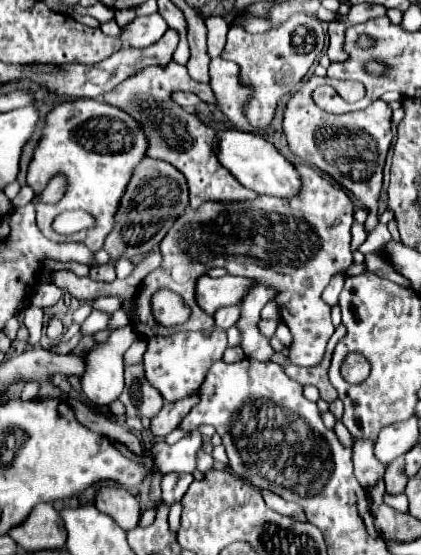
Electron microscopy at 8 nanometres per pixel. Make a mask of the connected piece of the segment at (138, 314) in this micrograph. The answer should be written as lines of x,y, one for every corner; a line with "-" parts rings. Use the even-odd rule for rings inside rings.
294,164
302,176
302,192
290,200
282,198
270,198
270,196
260,196
258,200
252,200
250,204
204,204
198,210
190,210
190,216
182,216
176,220
174,228
166,234
166,238
160,244
160,252
164,256
164,262
158,270
150,272
134,296
134,310
132,310
132,328
136,334
144,340
152,336
168,336
172,332
182,332
182,330
210,330
214,326
214,318
208,316
196,302
196,280
206,274
210,268
222,266
234,276
250,276
256,278
260,284
274,286
280,290
278,294
278,306
282,320
292,332
292,346
288,348
288,360
298,364
298,366
316,366
326,350
326,342
330,340
334,332
334,324
330,322
330,306
322,300
322,292
332,280
334,274
344,272
352,266
352,250
350,250
350,228
354,224
354,204
348,198
348,194
336,186
332,186
328,180
324,180
312,166
308,164
-
220,238
222,248
220,252
210,250
210,242
-
160,288
170,288
178,292
186,304
192,308
192,316
186,324
182,326
172,326
164,328
150,316
150,296
160,290

